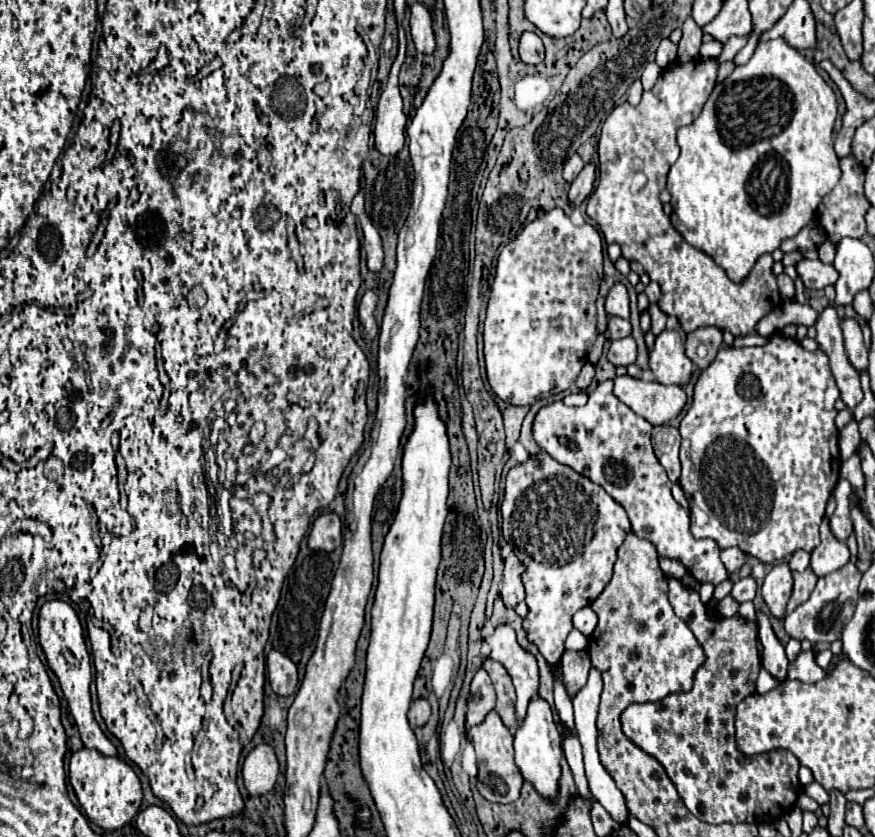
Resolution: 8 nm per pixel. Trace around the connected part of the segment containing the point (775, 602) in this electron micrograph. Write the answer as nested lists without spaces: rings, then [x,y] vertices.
[[[776,564],[764,578],[762,598],[776,618],[786,616],[786,604],[792,594],[792,570],[788,564]]]

